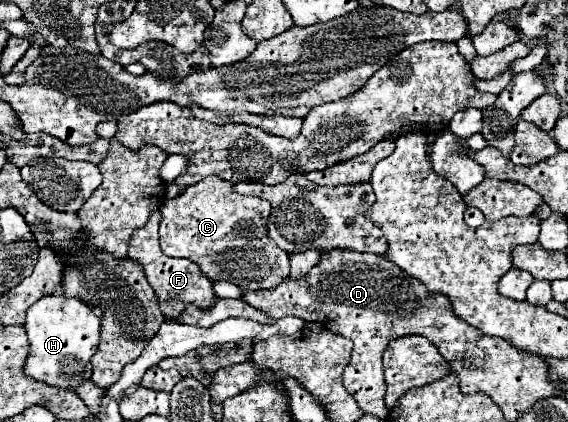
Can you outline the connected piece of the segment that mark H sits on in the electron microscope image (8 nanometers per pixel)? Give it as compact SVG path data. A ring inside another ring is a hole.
M62 294L44 296L28 308L24 326L30 340L30 356L26 360L24 372L30 378L68 390L74 390L78 384L90 380L90 358L98 350L100 318L84 302L76 298L66 298Z

